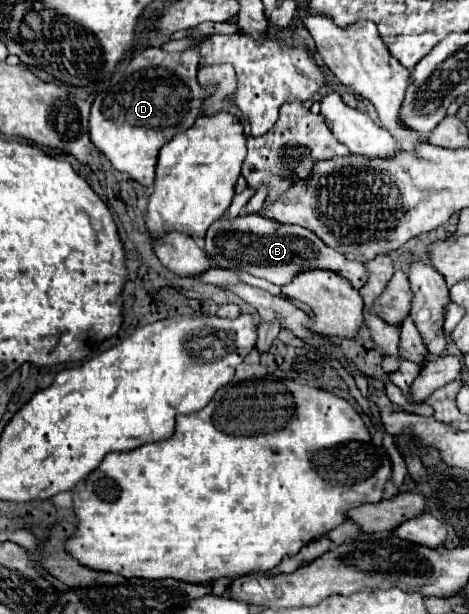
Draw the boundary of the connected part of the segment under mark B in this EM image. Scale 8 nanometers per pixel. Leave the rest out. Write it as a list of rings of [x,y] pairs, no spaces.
[[[243,215],[235,219],[219,219],[205,235],[205,253],[223,269],[251,273],[279,287],[293,281],[309,269],[329,269],[349,279],[355,289],[365,283],[365,267],[359,261],[349,261],[335,249],[327,247],[313,231],[299,225],[283,225],[263,215]]]

